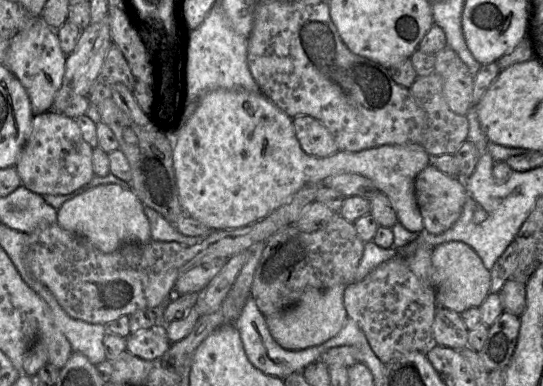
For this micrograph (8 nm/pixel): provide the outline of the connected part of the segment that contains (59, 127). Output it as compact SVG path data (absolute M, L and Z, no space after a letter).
M49 110L33 117L28 140L16 162L21 184L39 195L67 195L87 184L94 177L93 149L83 138L75 119Z

